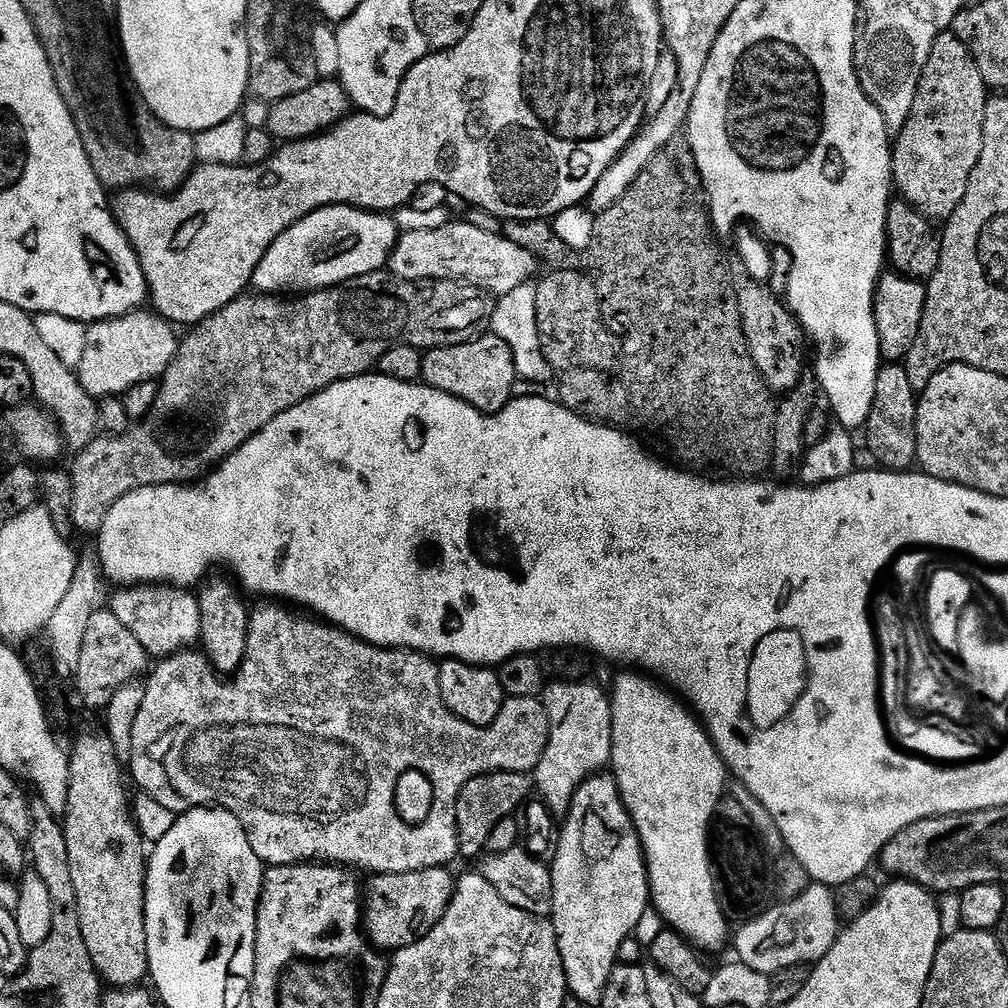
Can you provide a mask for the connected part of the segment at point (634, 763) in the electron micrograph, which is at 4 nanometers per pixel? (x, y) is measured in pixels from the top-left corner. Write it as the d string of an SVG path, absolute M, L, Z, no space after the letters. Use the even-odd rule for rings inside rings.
M624 670L616 680L616 685L610 688L610 699L612 701L612 762L610 765L611 775L614 777L622 802L626 810L632 815L632 821L636 827L636 832L640 836L640 845L644 847L644 863L648 866L648 886L650 889L650 904L655 908L656 913L664 920L665 925L673 932L679 932L693 948L701 953L716 952L724 943L729 943L728 927L730 921L722 907L722 901L716 895L716 877L712 874L712 859L708 856L708 827L712 821L712 816L716 812L716 807L720 800L725 799L724 776L726 769L718 750L714 746L712 739L708 737L708 730L700 723L695 712L673 694L663 683L649 678L636 670Z

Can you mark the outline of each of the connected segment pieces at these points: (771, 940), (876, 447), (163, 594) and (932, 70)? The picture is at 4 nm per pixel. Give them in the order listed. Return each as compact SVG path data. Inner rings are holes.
M815 882L809 883L808 889L798 898L786 900L777 903L775 906L769 907L767 910L761 911L758 918L741 923L739 925L740 933L735 933L734 944L736 940L736 952L739 963L750 966L750 970L758 970L759 972L767 972L775 974L793 968L799 964L805 966L815 965L817 960L821 960L826 953L834 946L837 936L842 931L842 919L836 910L833 889L823 884Z
M888 362L878 370L878 382L874 382L874 406L870 406L870 418L866 425L866 447L874 452L881 469L903 472L917 463L916 451L916 402L918 393L906 378L903 363Z
M124 586L110 596L110 611L142 642L149 657L163 658L185 651L200 638L200 601L191 591L175 586Z
M951 30L941 34L918 82L914 110L892 150L895 191L933 222L947 221L966 198L974 166L982 158L982 122L989 95L970 50Z

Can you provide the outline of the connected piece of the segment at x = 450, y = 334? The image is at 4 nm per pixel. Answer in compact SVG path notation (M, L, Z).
M381 270L362 274L353 280L347 280L341 284L335 284L332 288L320 288L316 292L297 295L295 298L281 298L276 294L245 294L239 296L234 302L230 302L222 310L218 310L213 316L208 316L201 324L195 325L188 337L179 341L176 356L170 362L164 375L158 381L154 406L150 414L146 414L143 420L133 423L126 434L121 436L97 435L96 439L87 444L85 448L75 457L70 475L73 486L73 506L70 507L72 522L77 533L92 532L99 533L106 514L126 494L130 494L139 488L146 486L158 486L159 484L187 484L203 477L213 466L226 459L234 450L238 450L258 430L262 430L278 414L298 406L306 398L321 392L339 380L349 380L355 376L363 376L371 373L376 364L394 346L414 346L421 350L430 348L445 348L446 346L458 346L477 336L485 335L489 331L492 322L492 309L494 300L489 293L481 288L471 288L468 284L455 284L449 280L399 280L396 276Z

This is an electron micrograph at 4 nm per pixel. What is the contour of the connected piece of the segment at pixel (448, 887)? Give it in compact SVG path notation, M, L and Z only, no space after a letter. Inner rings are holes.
M442 867L402 874L385 872L373 875L362 896L362 931L368 943L377 950L394 954L421 936L430 934L452 901L454 876L448 871L447 867Z

